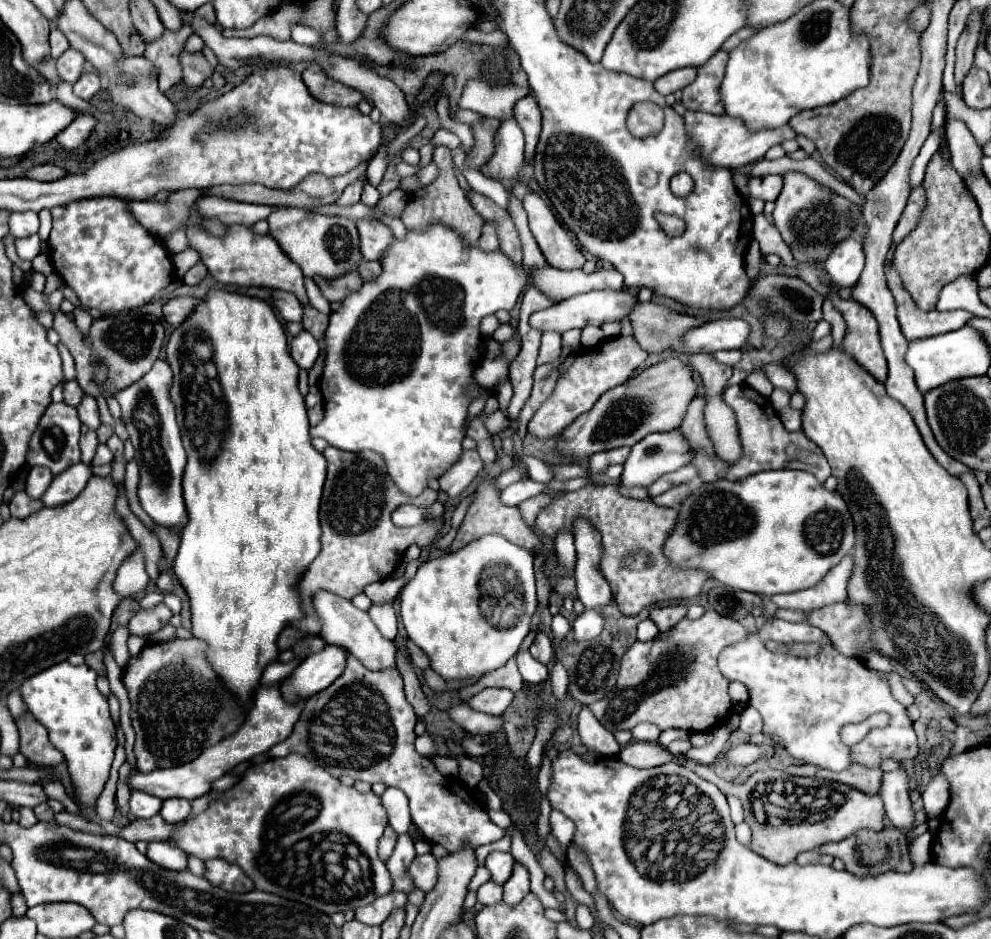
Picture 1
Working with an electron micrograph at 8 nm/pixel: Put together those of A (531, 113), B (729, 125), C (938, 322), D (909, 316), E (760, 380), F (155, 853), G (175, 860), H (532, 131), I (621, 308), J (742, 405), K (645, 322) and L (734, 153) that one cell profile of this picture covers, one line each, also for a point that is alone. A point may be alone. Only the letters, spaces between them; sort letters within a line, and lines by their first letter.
A H
B L
C D
E
F G
I
J
K

